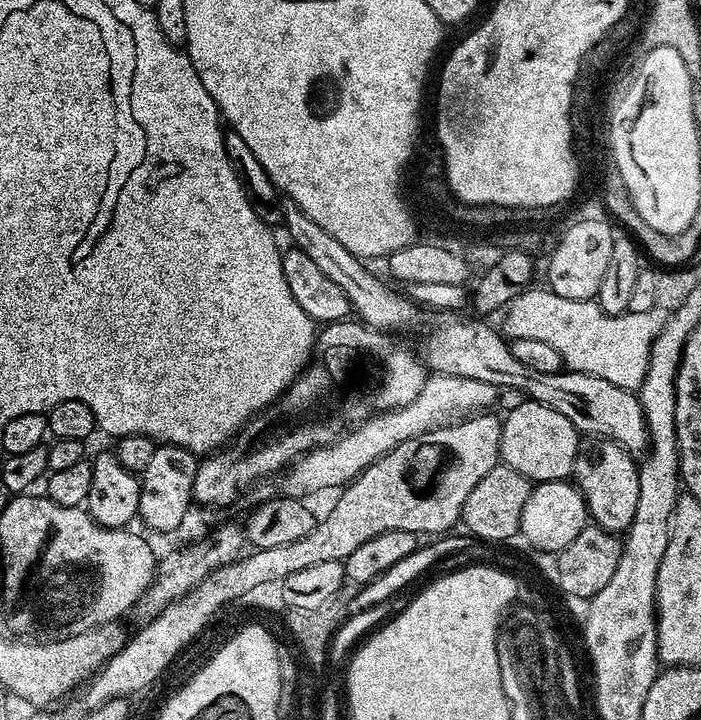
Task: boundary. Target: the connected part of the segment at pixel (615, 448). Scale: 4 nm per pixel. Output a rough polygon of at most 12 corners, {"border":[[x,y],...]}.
{"border":[[613,440],[576,453],[571,479],[591,523],[628,531],[637,461]]}

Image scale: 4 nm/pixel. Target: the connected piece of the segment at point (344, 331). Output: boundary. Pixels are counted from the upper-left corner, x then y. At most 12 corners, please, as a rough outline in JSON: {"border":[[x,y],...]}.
{"border":[[359,319],[319,329],[289,388],[196,465],[220,508],[417,403],[426,369]]}

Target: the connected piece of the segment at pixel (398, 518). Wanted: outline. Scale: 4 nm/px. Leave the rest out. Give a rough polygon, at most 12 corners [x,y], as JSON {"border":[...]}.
{"border":[[502,420],[399,441],[306,538],[207,574],[155,620],[187,649],[262,582],[383,532],[459,525],[501,463]]}

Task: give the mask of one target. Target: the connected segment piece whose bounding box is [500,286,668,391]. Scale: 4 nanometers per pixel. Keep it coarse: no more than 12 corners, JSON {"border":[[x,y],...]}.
{"border":[[534,286],[507,305],[512,340],[567,371],[637,391],[667,309],[610,316]]}

